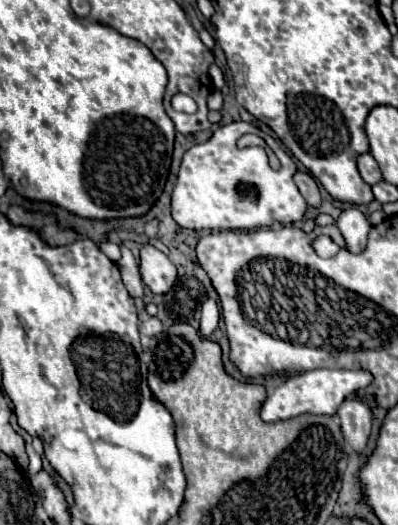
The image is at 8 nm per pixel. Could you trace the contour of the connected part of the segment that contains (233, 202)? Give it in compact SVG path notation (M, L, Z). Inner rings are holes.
M245 121L221 125L209 141L193 145L183 155L177 183L171 195L173 219L181 227L193 231L251 231L259 227L269 227L273 223L287 225L301 221L307 211L307 203L293 181L295 173L297 165L283 149L279 149L277 141L271 135ZM245 133L255 133L267 141L267 145L275 151L275 155L281 161L279 171L273 171L269 167L267 155L261 147L237 149L235 143Z

